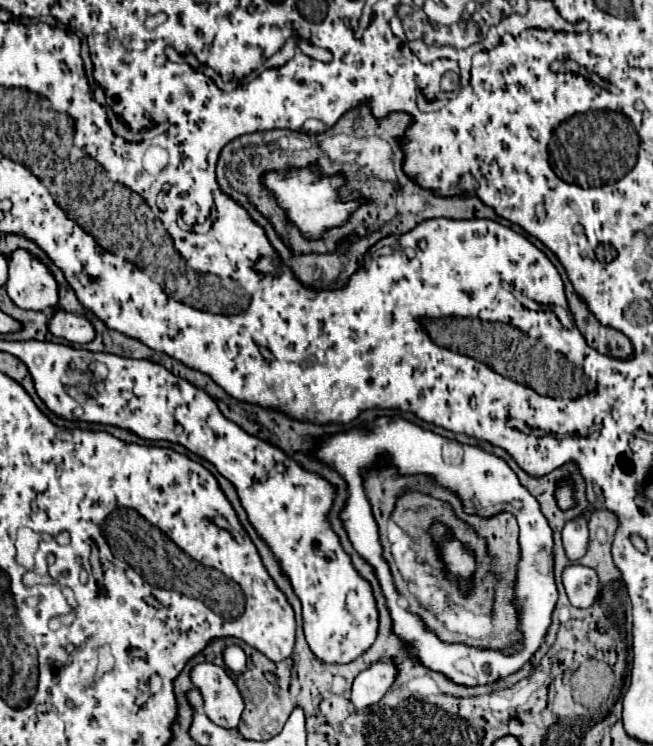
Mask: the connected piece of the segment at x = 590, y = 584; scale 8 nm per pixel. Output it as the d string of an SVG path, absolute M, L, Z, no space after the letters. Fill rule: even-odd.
M578 563L566 567L562 573L562 583L574 607L590 607L598 597L598 575L590 567L582 567Z

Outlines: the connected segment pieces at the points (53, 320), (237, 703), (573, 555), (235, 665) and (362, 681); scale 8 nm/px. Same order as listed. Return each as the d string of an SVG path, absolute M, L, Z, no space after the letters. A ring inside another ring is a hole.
M64 309L52 313L52 317L48 319L48 331L54 337L62 337L70 343L80 343L80 345L90 343L96 337L96 331L86 317Z
M210 663L196 665L192 669L192 683L202 693L202 709L208 719L224 729L236 729L244 711L244 699L226 669Z
M572 519L566 523L562 531L562 541L566 549L566 557L570 561L578 561L586 555L588 549L588 531L586 531L586 519Z
M232 645L224 651L224 661L226 661L226 667L232 669L234 673L242 673L246 669L246 655L236 645Z
M382 659L374 663L370 669L362 671L350 689L350 703L354 711L364 711L366 707L378 703L384 693L390 689L396 673L390 661Z

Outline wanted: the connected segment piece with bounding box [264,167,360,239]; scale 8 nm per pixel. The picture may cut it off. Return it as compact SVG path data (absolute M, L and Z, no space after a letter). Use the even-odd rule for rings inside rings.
M314 167L310 169L292 169L288 173L268 173L264 177L264 183L272 189L276 195L278 203L282 209L286 209L288 219L310 239L318 239L324 229L332 225L340 225L342 221L348 219L350 211L354 211L360 201L338 201L336 189L344 183L342 177L332 177L332 179L322 179Z

